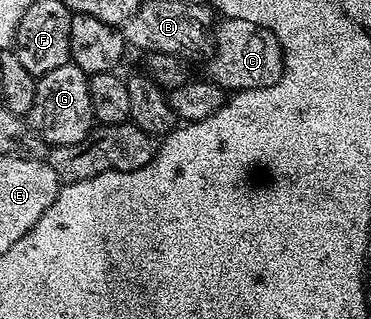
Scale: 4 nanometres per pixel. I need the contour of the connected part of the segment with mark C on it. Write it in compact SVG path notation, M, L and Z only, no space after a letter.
M225 18L216 23L213 48L208 55L208 81L219 84L226 92L254 90L260 86L274 86L285 67L279 40L270 30L251 24L251 20Z

